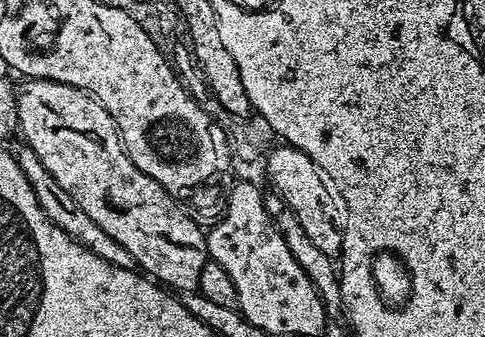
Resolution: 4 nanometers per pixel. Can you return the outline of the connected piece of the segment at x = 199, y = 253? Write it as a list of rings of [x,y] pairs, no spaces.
[[[30,79],[22,82],[17,91],[17,125],[20,138],[43,161],[47,173],[67,193],[71,193],[75,205],[111,237],[119,241],[127,253],[131,253],[134,264],[146,276],[152,277],[158,284],[174,292],[196,291],[199,273],[203,265],[210,262],[209,245],[202,224],[178,200],[166,193],[163,185],[131,161],[121,143],[121,134],[117,131],[115,121],[99,101],[95,101],[86,91],[75,89],[71,85],[56,83],[50,79]]]

